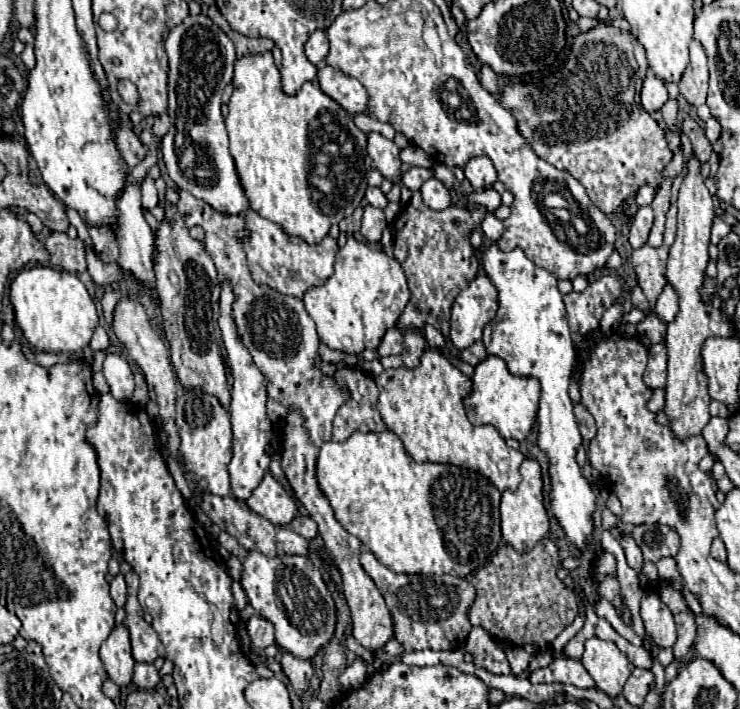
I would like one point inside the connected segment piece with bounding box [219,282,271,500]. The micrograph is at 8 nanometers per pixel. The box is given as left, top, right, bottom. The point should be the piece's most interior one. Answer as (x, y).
(251, 428)

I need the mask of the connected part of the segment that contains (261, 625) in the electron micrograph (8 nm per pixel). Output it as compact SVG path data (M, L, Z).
M259 616L249 618L247 632L251 636L251 646L255 652L263 652L267 646L273 644L273 626L271 626L271 622L267 622Z

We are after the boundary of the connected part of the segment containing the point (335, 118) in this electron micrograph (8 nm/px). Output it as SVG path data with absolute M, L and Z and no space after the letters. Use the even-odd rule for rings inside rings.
M271 52L237 58L233 88L225 124L231 140L229 150L251 208L259 216L281 224L287 234L303 238L307 244L321 242L329 234L329 228L339 224L345 216L351 216L365 196L371 172L367 134L355 126L351 114L347 114L313 82L305 82L295 96L285 94Z

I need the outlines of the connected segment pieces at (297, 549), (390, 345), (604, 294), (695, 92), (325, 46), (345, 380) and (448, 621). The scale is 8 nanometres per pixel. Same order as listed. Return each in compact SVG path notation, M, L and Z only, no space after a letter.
M281 526L277 530L277 550L283 554L307 556L309 554L309 542L303 536L299 536L295 530Z
M391 328L391 330L387 330L385 336L381 338L381 344L379 344L379 348L377 348L377 354L379 354L379 358L391 356L391 354L401 354L401 348L403 348L401 330Z
M603 274L593 278L583 292L565 294L565 308L569 328L575 334L589 334L599 328L603 312L615 304L621 296L621 284L617 276Z
M691 40L689 44L691 62L679 80L679 90L687 98L689 104L703 104L707 98L707 82L709 82L709 68L707 68L707 54L699 40Z
M315 30L315 32L309 36L307 44L305 44L305 54L307 54L307 58L309 58L313 64L319 64L319 62L323 62L323 60L327 58L327 52L329 52L329 40L327 40L325 32L323 32L323 30Z
M343 366L339 368L337 376L333 378L335 386L339 390L347 390L349 400L337 410L335 424L336 441L343 442L355 432L383 432L387 426L379 418L379 412L375 410L375 402L379 396L379 390L363 370Z
M361 548L359 554L363 570L371 576L375 586L385 598L385 604L393 618L395 638L403 644L405 652L415 650L457 650L463 648L471 624L467 620L467 606L475 598L475 588L459 576L427 576L427 586L409 574L397 574L375 560L375 556Z

